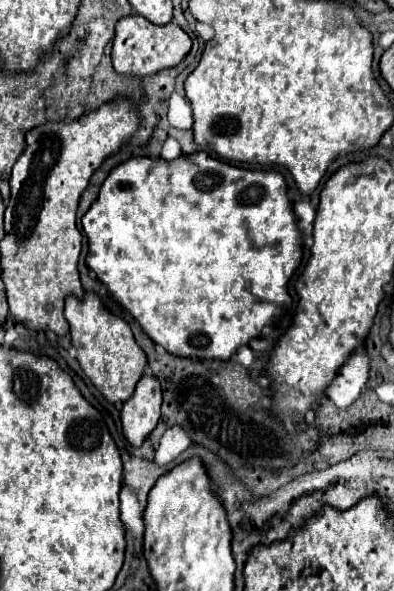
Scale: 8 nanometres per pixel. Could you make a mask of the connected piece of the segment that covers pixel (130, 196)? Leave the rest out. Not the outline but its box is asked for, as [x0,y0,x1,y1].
[82,151,304,361]

